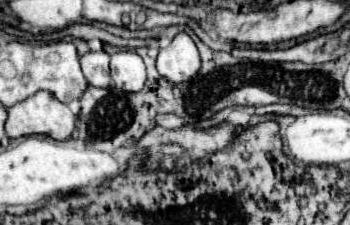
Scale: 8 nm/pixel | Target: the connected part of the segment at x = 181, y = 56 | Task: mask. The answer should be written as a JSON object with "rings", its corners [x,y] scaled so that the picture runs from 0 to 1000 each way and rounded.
{"rings":[[[509,147],[480,209],[457,218],[446,307],[474,360],[497,378],[543,360],[566,324],[571,253],[537,147]]]}

